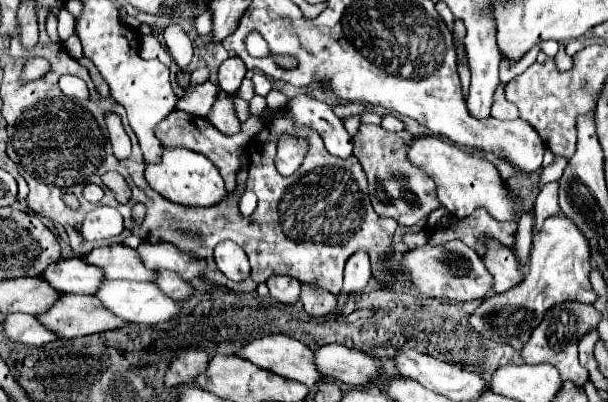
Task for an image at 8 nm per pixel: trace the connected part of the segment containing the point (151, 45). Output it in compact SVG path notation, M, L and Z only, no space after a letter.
M149 34L149 36L143 36L141 38L141 57L145 60L157 58L161 60L165 66L171 66L171 56L163 50L163 46L159 44L159 40Z

